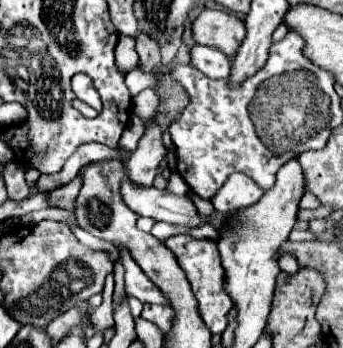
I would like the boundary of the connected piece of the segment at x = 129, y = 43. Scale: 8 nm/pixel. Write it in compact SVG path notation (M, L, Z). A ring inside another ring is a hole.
M119 36L119 44L117 44L117 50L115 50L115 60L117 60L117 66L125 72L129 72L139 62L139 54L135 50L135 40L133 38Z

